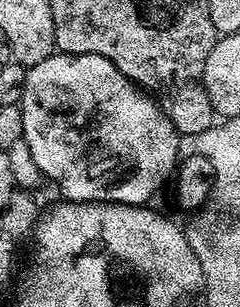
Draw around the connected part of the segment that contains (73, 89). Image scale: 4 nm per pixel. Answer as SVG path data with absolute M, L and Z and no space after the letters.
M59 51L52 56L42 59L42 63L31 66L27 70L22 99L20 100L20 114L24 136L22 138L30 147L30 155L34 155L34 161L38 163L41 174L48 177L60 188L59 196L69 201L112 201L115 205L144 205L164 185L164 180L171 178L178 168L180 152L180 137L172 120L165 115L164 110L151 96L146 95L145 90L139 88L110 59L102 59L102 55L78 55L77 53L61 53Z

